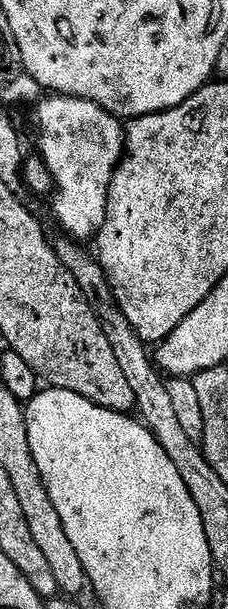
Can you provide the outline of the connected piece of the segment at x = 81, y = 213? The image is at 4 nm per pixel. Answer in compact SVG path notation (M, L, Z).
M46 95L36 105L35 110L37 110L37 132L41 135L37 140L36 151L46 164L55 189L51 196L53 216L68 239L74 242L92 241L105 221L111 178L122 156L125 155L125 128L122 121L107 110L103 110L103 106L74 96Z

